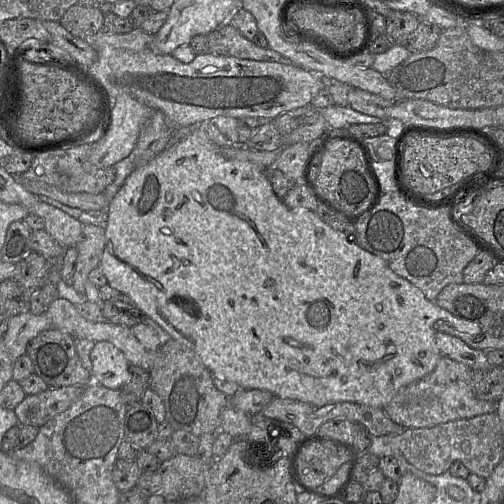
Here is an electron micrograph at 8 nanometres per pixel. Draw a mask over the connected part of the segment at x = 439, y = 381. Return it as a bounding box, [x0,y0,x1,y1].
[383,357,498,428]

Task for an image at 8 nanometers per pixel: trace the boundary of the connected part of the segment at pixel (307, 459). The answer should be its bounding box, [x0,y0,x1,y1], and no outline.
[293,442,349,487]

